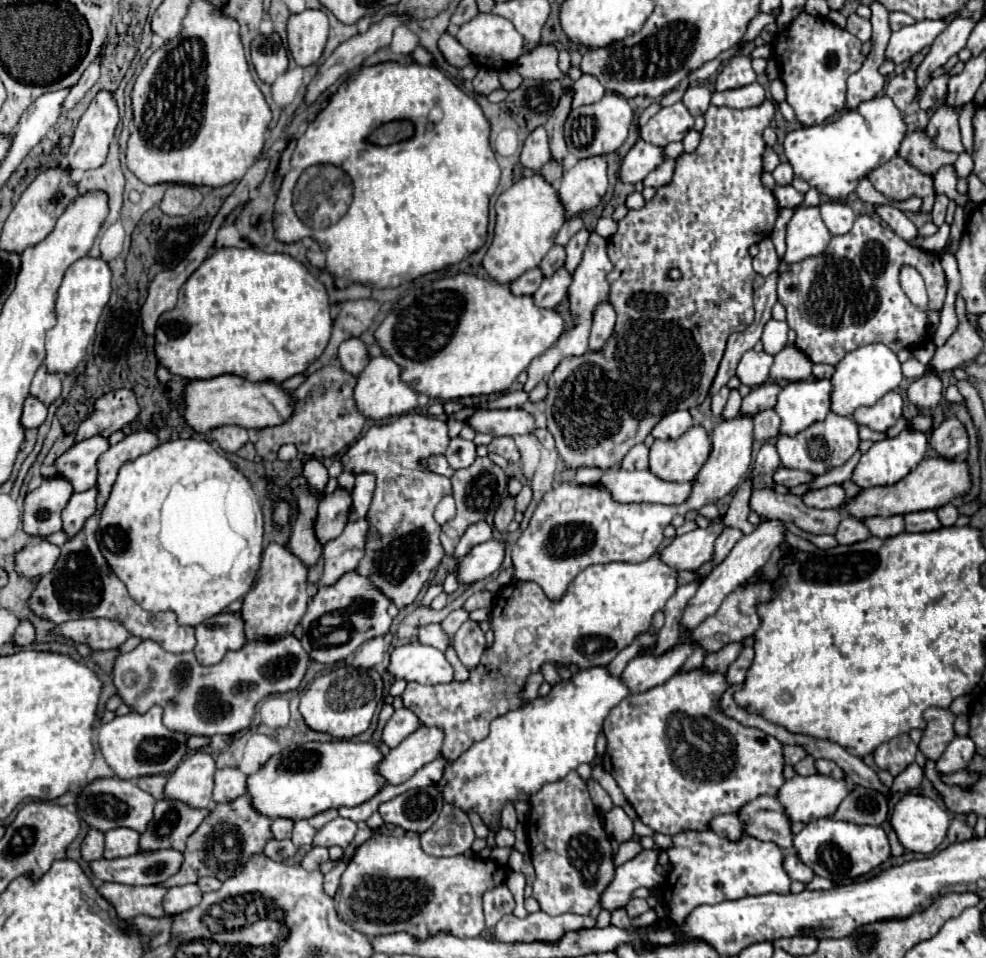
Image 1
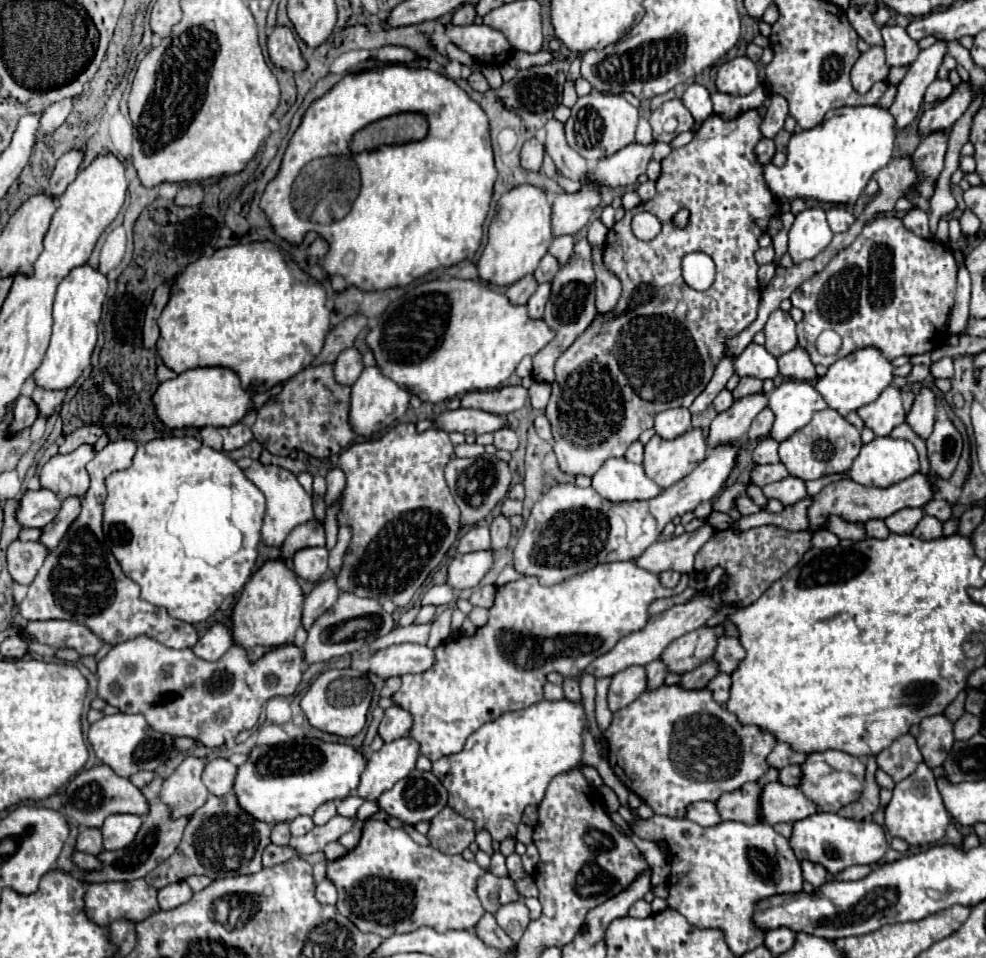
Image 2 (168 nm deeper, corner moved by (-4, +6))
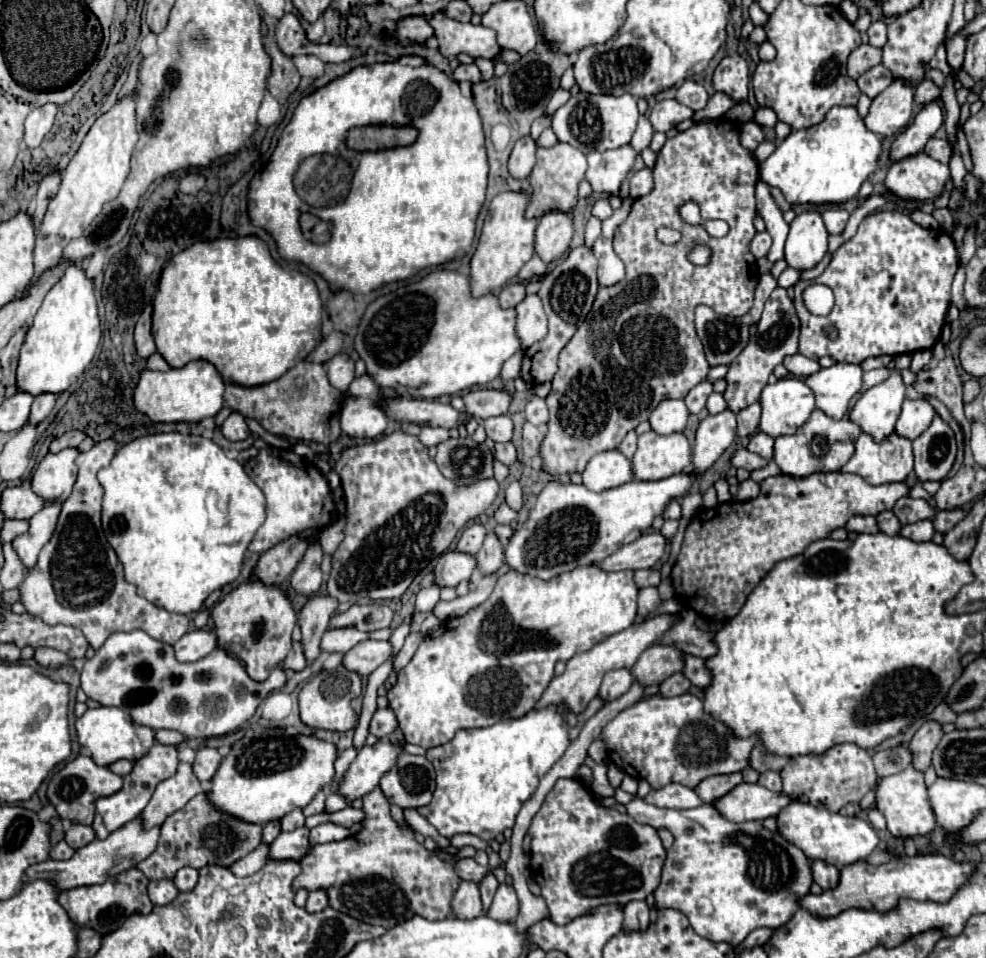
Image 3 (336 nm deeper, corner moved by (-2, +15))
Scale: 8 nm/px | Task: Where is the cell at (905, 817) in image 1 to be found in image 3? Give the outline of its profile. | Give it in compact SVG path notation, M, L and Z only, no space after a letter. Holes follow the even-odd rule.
M912 764L906 770L902 770L900 774L882 778L882 782L878 786L878 794L876 794L876 808L884 814L888 830L896 838L926 836L938 826L934 810L928 800L928 788L924 782L924 774L918 772Z

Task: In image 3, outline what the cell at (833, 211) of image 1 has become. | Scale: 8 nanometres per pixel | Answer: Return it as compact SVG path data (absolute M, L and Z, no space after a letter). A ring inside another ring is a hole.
M828 208L822 218L824 218L824 224L828 228L830 234L840 234L848 222L848 212L844 208Z

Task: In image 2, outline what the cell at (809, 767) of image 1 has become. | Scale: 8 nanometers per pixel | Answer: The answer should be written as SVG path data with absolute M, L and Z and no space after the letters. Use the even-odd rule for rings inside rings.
M788 765L784 769L780 769L780 775L778 775L778 781L782 785L798 785L800 783L800 765Z

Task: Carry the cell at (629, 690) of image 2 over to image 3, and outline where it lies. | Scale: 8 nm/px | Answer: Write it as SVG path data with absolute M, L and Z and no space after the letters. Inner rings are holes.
M620 668L620 670L610 670L604 680L602 680L602 688L600 688L600 696L610 702L622 694L628 692L628 688L632 686L634 678L632 672L628 668Z

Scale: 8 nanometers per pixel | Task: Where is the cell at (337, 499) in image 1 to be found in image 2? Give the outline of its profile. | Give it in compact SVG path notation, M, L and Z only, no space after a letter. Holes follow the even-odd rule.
M316 521L298 525L298 527L286 537L286 541L282 543L280 559L286 563L288 559L294 557L296 551L306 549L306 547L320 547L320 545L326 545L326 537L324 537L322 525L318 525Z

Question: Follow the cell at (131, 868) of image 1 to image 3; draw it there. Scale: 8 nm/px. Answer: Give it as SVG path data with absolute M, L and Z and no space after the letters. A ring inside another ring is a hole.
M64 840L62 842L58 842L54 848L52 848L52 852L50 852L50 858L54 858L54 860L68 860L68 858L72 858L72 854L74 854L76 850L74 848L70 848Z

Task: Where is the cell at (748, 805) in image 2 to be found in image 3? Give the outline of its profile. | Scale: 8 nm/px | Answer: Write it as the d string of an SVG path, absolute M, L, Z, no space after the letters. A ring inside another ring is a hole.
M740 772L730 774L730 776L712 776L710 780L702 780L702 784L694 792L698 792L698 796L704 802L714 804L722 796L726 796L730 790L734 790L740 782L742 782L742 774Z

